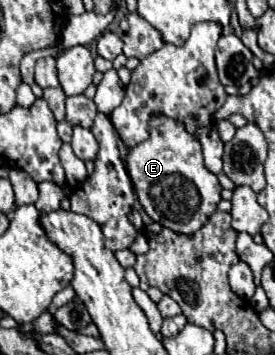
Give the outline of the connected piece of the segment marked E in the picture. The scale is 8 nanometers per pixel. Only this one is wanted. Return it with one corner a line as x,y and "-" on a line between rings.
153,113
149,119
149,139
137,143
133,149
127,149
125,165
139,203
151,221
159,223
161,227
191,235
199,231
217,211
223,187
219,185
217,175
203,165
197,137
193,137
193,133
189,133
179,121

